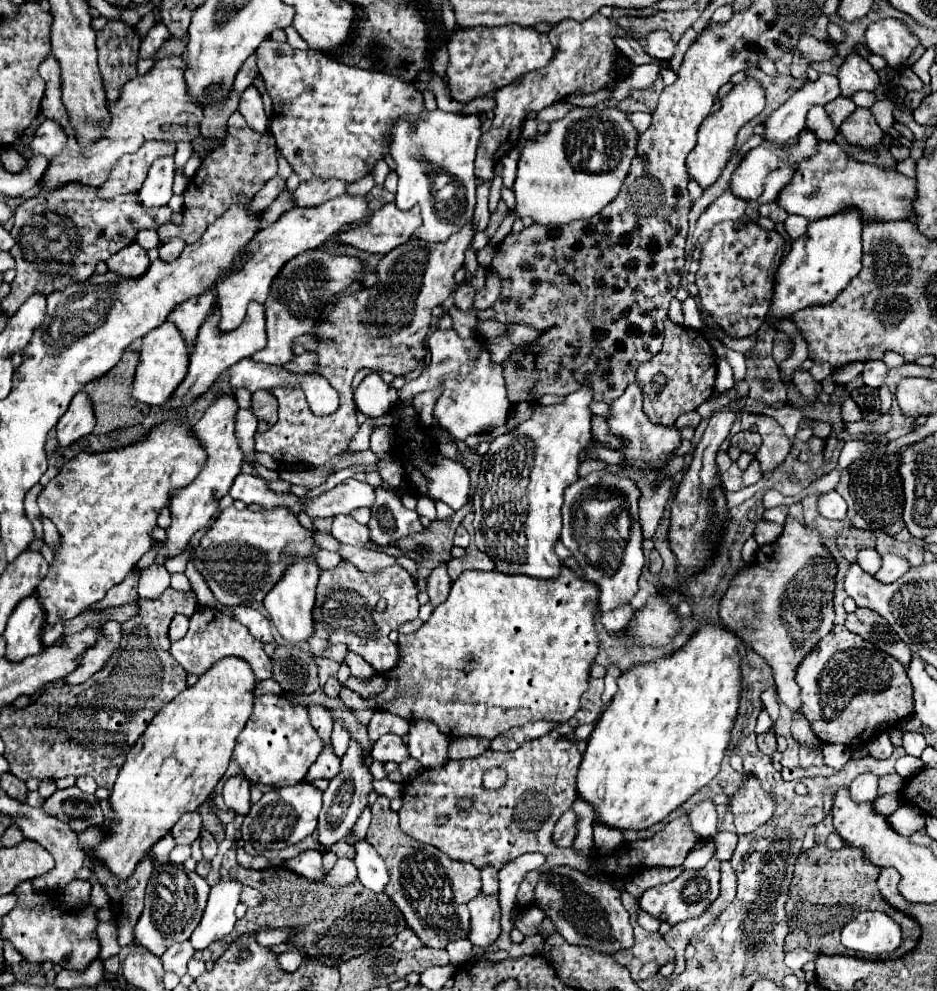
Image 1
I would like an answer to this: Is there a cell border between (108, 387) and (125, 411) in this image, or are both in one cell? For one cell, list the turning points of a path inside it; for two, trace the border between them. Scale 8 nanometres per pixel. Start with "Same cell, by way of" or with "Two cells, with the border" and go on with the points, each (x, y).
Same cell, by way of (116, 399)

